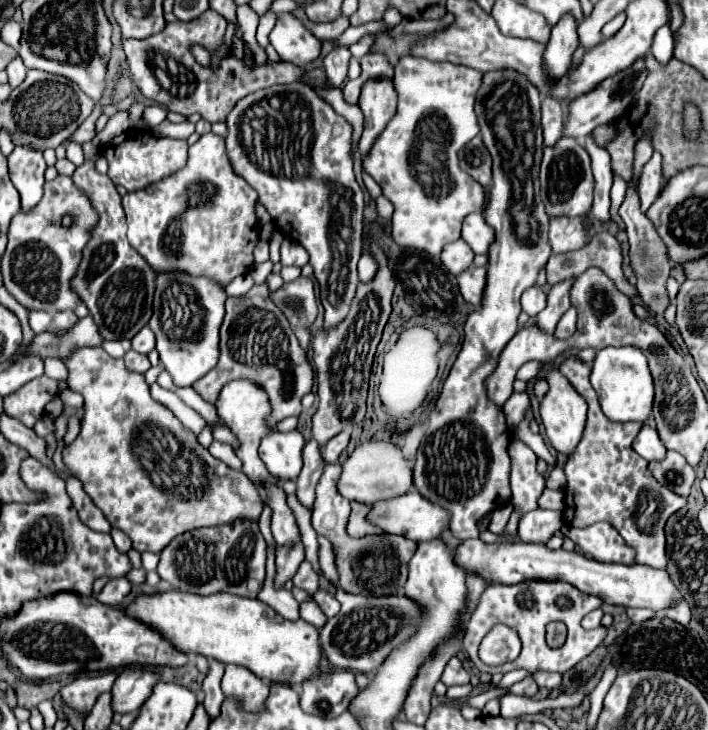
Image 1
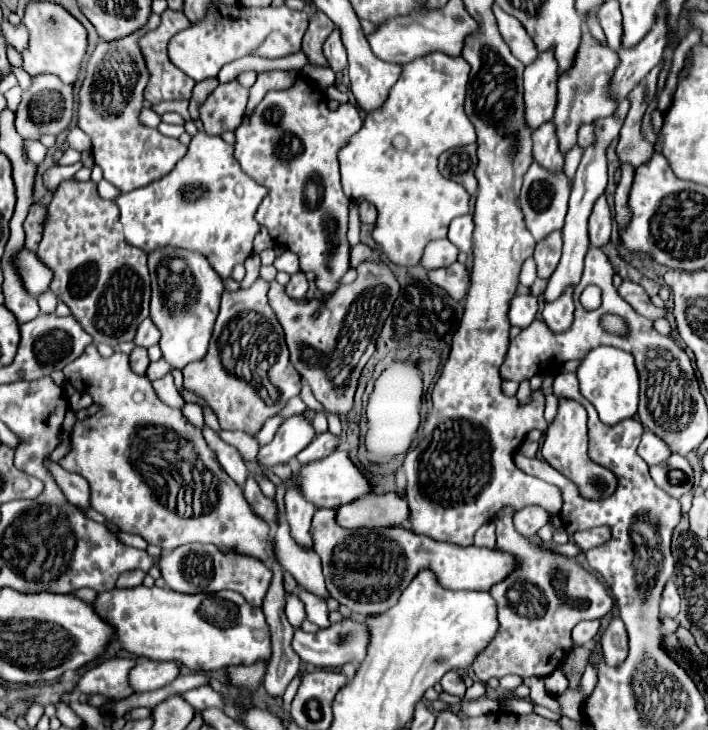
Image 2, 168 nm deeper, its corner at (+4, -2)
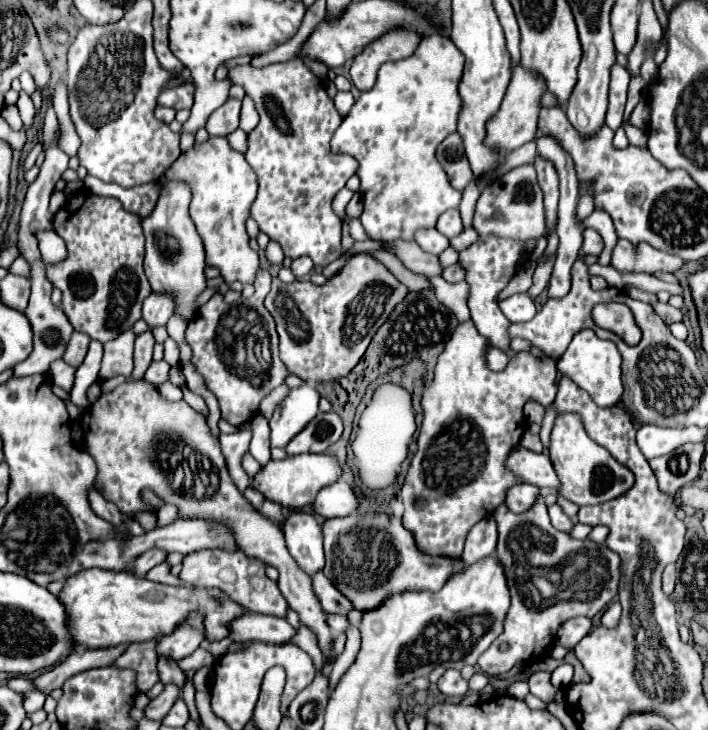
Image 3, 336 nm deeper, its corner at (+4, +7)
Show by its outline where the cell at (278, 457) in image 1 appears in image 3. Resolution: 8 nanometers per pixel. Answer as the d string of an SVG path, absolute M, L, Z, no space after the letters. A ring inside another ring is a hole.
M302 384L300 388L292 388L290 396L276 408L270 418L270 444L284 448L292 436L302 432L318 414L320 394L314 386Z

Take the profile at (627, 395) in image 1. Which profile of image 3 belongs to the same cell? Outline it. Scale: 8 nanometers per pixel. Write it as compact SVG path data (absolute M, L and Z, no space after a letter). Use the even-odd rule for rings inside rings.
M580 330L574 336L568 350L558 360L558 370L560 374L568 374L572 380L576 380L576 384L586 390L602 408L612 408L620 404L620 396L624 396L620 350L616 350L616 344L612 340L602 340L592 330Z

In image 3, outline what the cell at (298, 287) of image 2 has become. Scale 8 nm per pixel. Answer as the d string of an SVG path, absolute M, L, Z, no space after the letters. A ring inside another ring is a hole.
M308 256L296 258L296 260L292 262L292 266L290 266L290 270L292 270L292 274L294 274L296 278L302 278L302 276L306 276L306 274L308 274L312 268L314 268L314 262L312 262Z

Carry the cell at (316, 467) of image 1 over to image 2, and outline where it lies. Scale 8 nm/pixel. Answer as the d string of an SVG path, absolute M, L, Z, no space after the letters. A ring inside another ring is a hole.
M288 487L286 497L284 497L284 505L286 505L286 521L290 525L290 535L294 537L294 541L304 547L304 549L312 549L312 535L310 535L310 521L314 515L314 505L310 501L304 501L304 497L300 495L298 489Z

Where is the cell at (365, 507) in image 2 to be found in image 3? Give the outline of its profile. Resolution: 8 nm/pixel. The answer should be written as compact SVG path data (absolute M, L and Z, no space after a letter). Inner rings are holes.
M338 480L332 486L326 486L318 492L314 510L324 518L344 518L360 508L360 498L350 484Z

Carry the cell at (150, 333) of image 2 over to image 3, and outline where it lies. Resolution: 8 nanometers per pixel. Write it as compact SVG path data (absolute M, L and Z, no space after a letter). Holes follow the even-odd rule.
M150 294L142 306L142 320L148 324L150 330L156 326L166 326L168 318L172 316L172 310L174 310L174 302L170 296Z

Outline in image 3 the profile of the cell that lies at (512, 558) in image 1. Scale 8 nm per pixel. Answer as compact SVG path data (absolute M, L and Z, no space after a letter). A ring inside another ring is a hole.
M352 514L346 518L326 520L324 526L324 574L332 584L352 600L360 612L378 608L386 598L404 590L440 590L450 576L466 570L462 558L428 556L416 548L412 532L402 526L402 518L394 514Z

